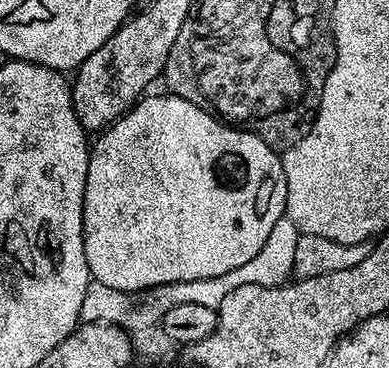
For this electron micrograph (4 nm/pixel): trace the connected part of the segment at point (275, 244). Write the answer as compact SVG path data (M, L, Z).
M285 214L274 224L266 243L253 260L248 260L241 268L224 272L221 276L206 277L196 281L178 281L170 284L151 286L140 291L125 291L110 288L101 281L91 279L82 300L80 319L85 322L110 323L120 326L129 333L139 328L151 327L163 321L166 312L179 304L199 304L218 310L226 296L244 284L262 284L263 287L283 286L293 277L295 245L300 231Z

